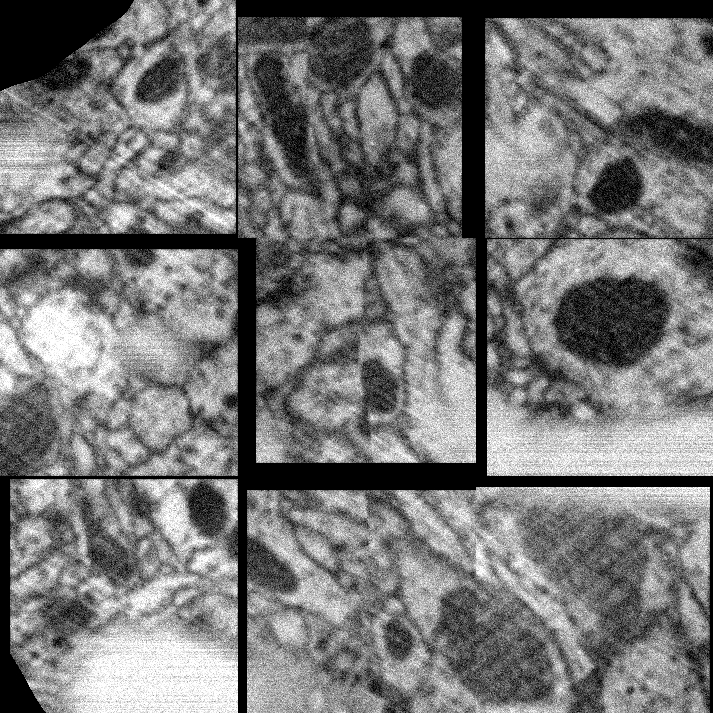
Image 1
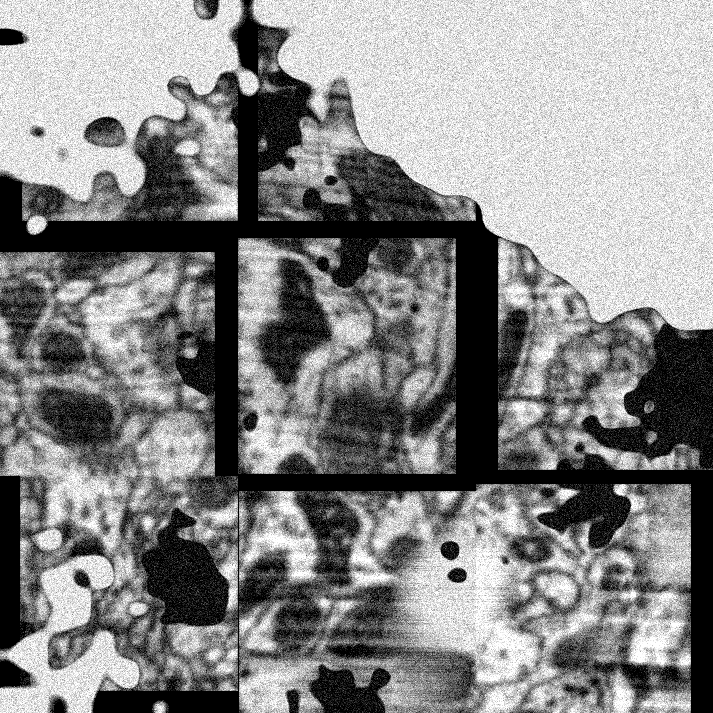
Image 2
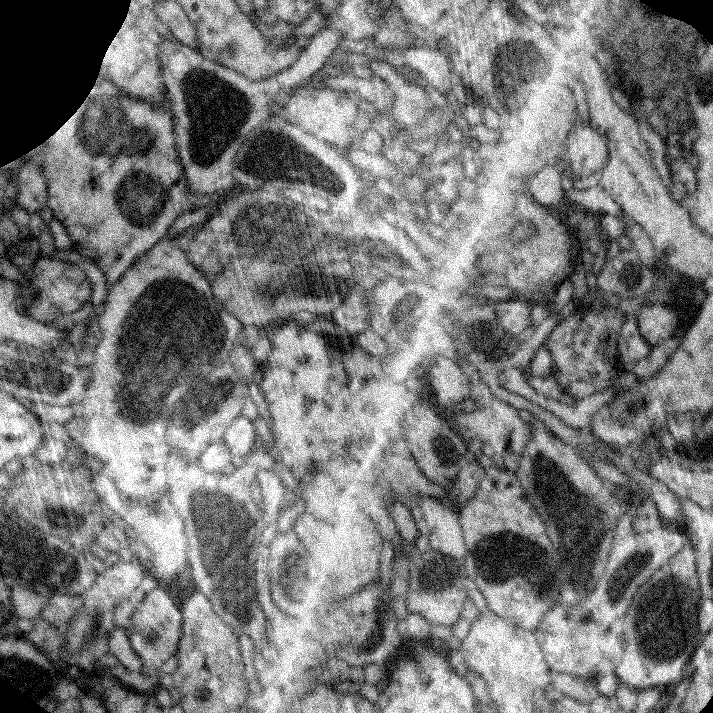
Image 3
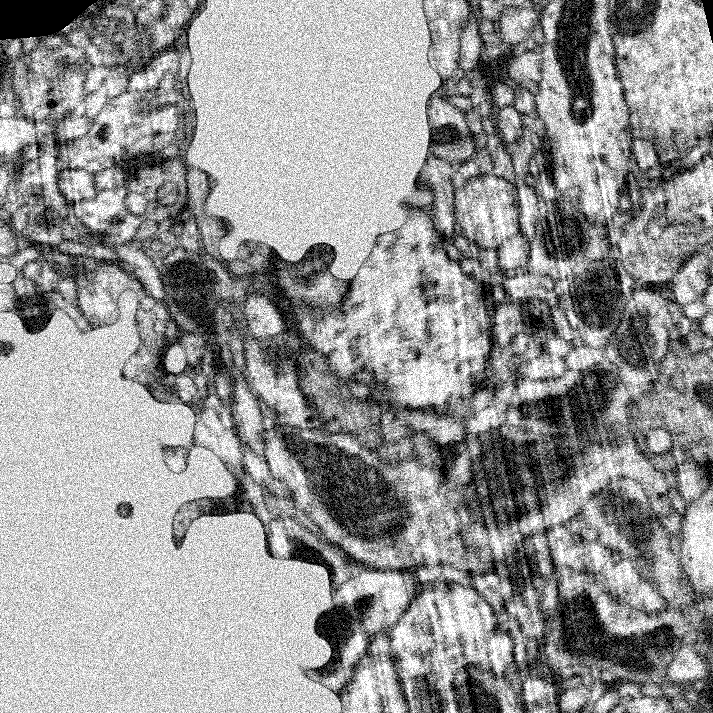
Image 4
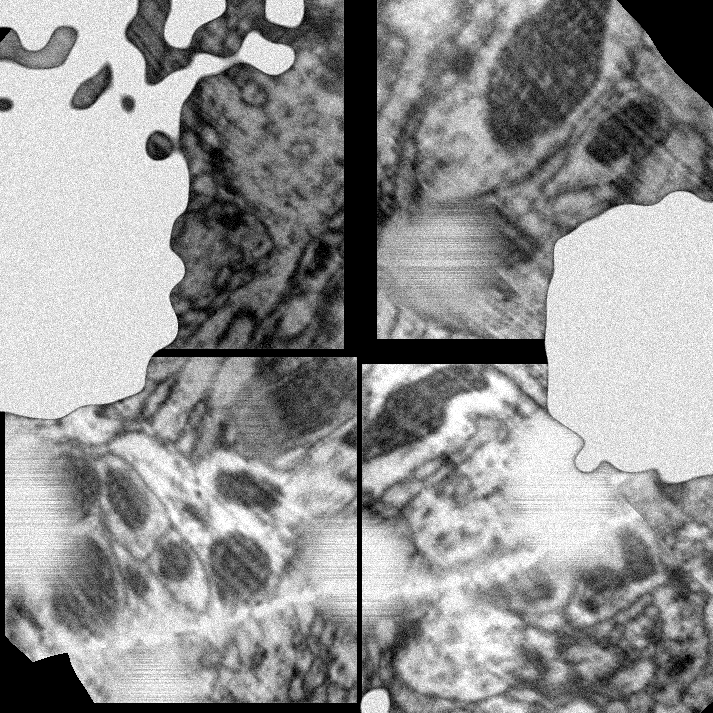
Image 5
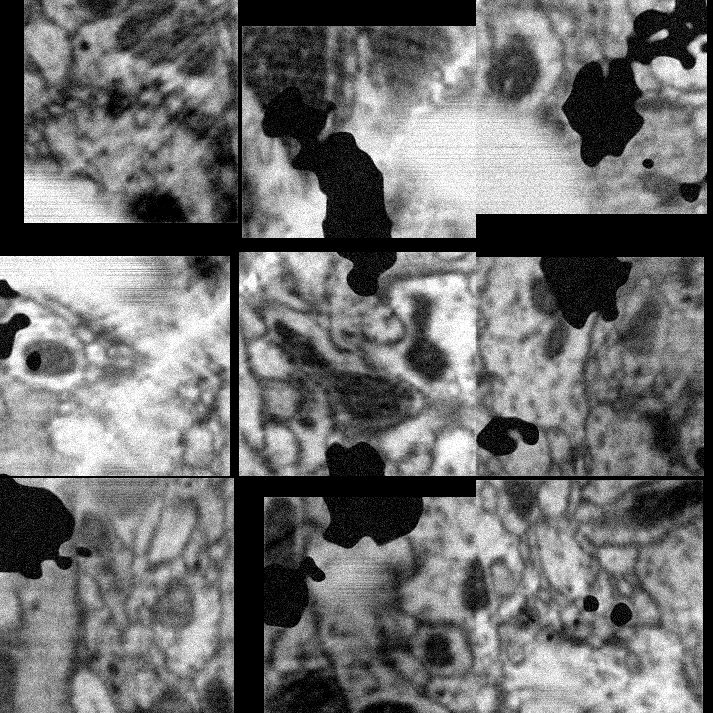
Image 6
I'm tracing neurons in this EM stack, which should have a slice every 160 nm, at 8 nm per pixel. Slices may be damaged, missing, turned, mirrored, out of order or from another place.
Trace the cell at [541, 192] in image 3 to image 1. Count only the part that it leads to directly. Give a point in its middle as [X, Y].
[538, 131]

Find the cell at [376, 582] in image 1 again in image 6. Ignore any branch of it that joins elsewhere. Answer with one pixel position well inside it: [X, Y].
[441, 205]

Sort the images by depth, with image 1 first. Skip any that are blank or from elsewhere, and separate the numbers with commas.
1, 6, 5, 2, 4, 3

